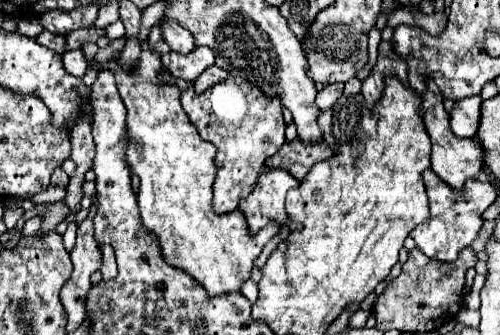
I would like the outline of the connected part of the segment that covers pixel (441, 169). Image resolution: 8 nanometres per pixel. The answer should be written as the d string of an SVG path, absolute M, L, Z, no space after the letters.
M425 80L427 90L421 94L421 118L425 122L427 134L431 138L431 170L435 170L435 174L445 180L451 188L455 190L463 190L463 182L467 178L477 178L481 168L483 168L483 148L479 148L479 144L475 144L475 140L471 138L459 138L451 132L449 128L449 114L443 110L443 96L439 92L439 88L435 88L433 80Z

